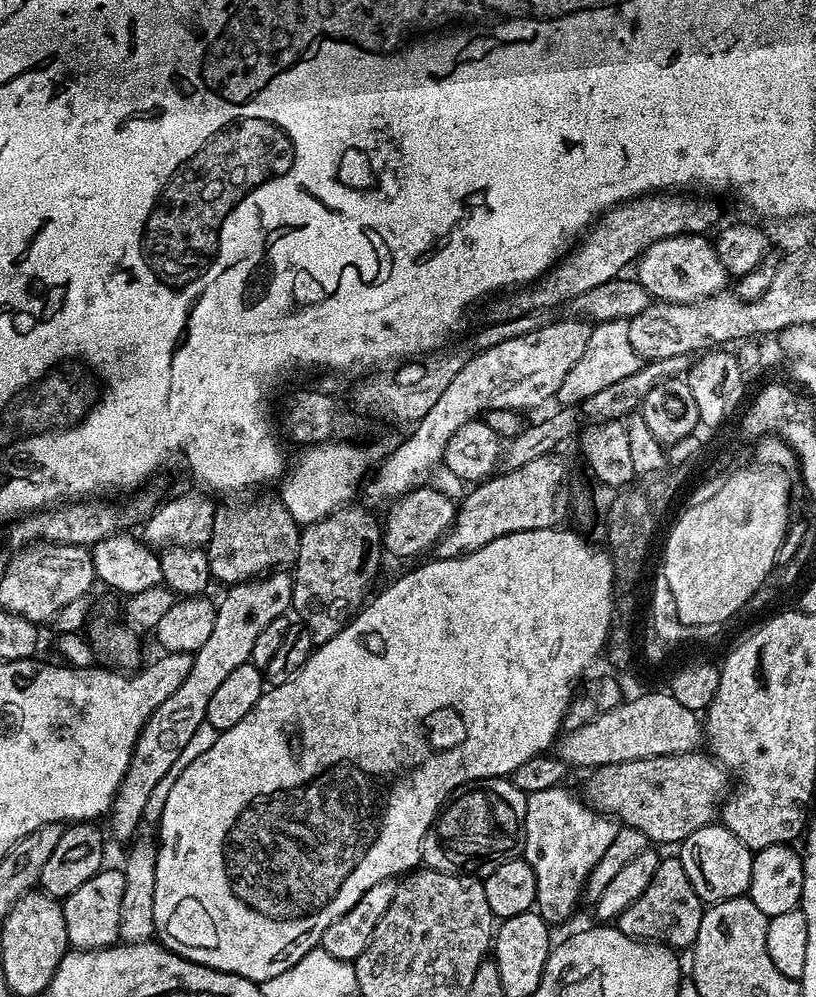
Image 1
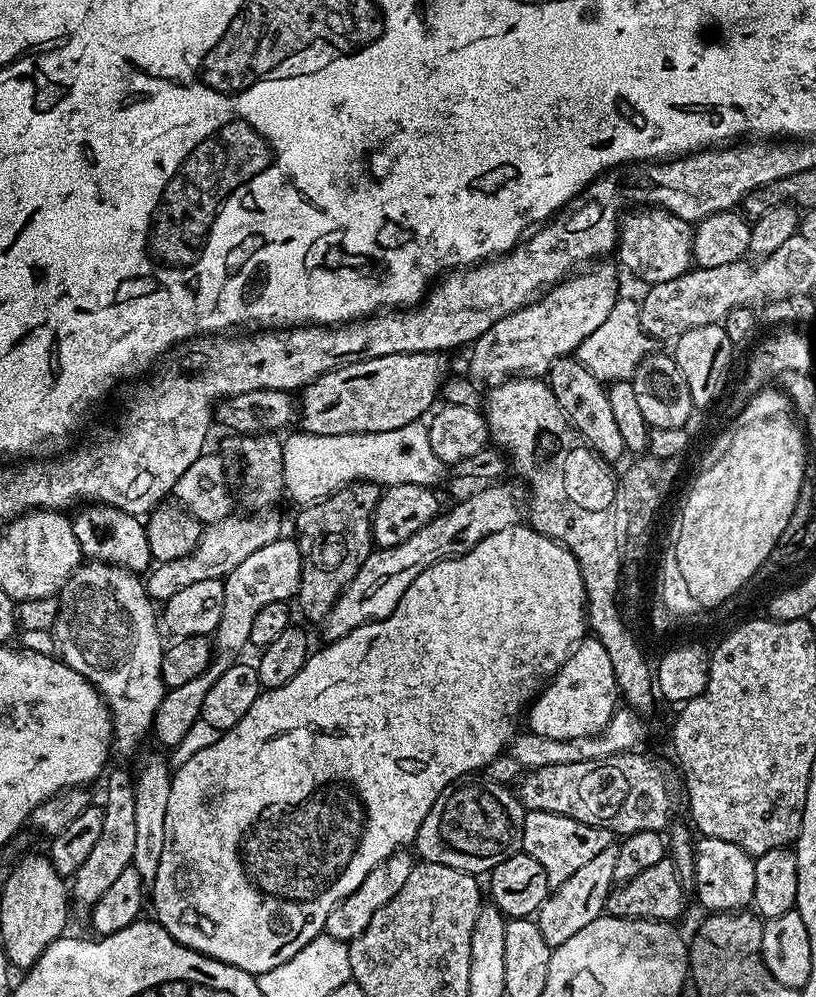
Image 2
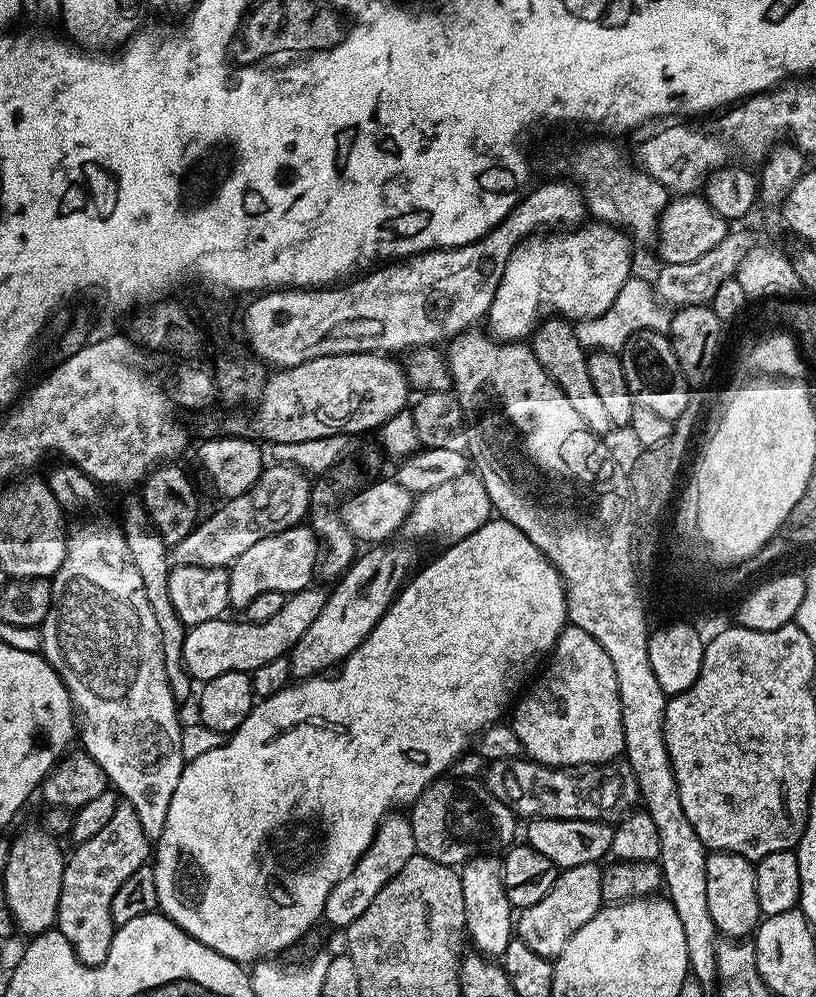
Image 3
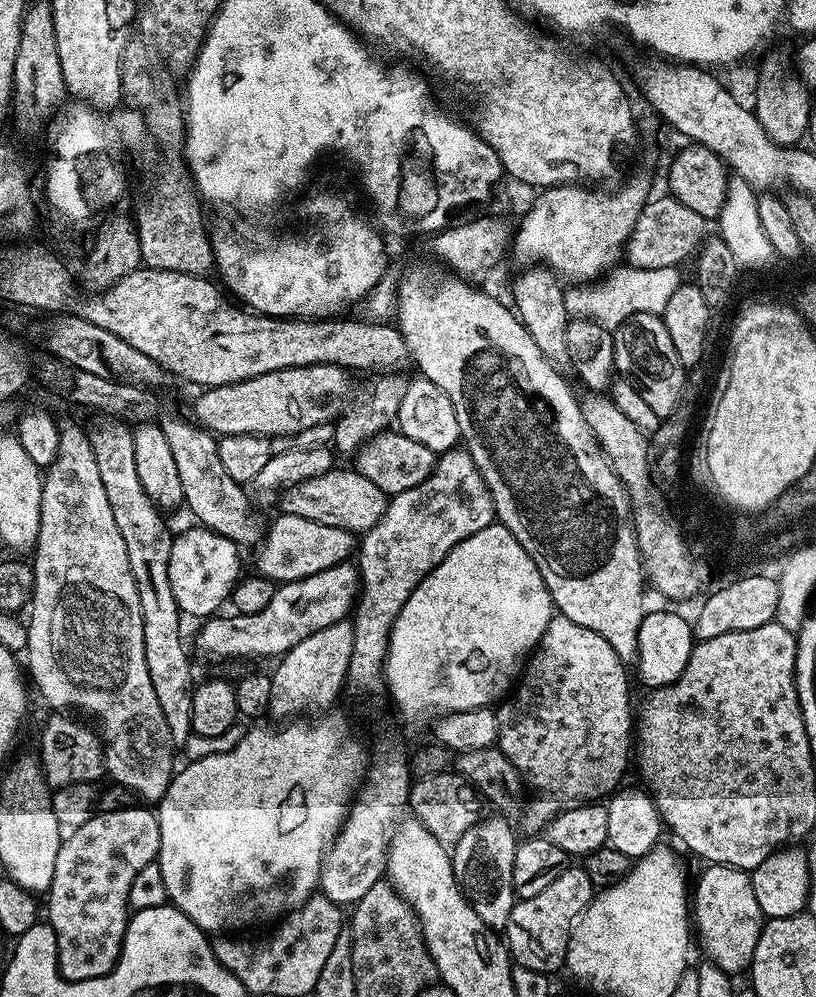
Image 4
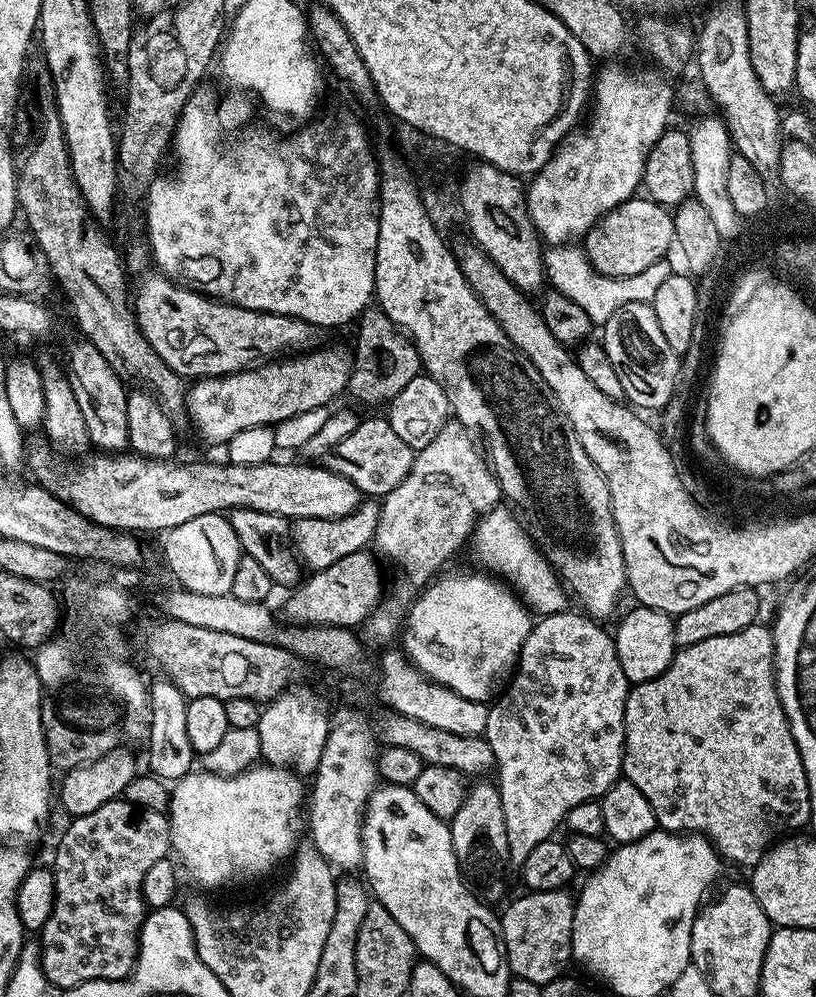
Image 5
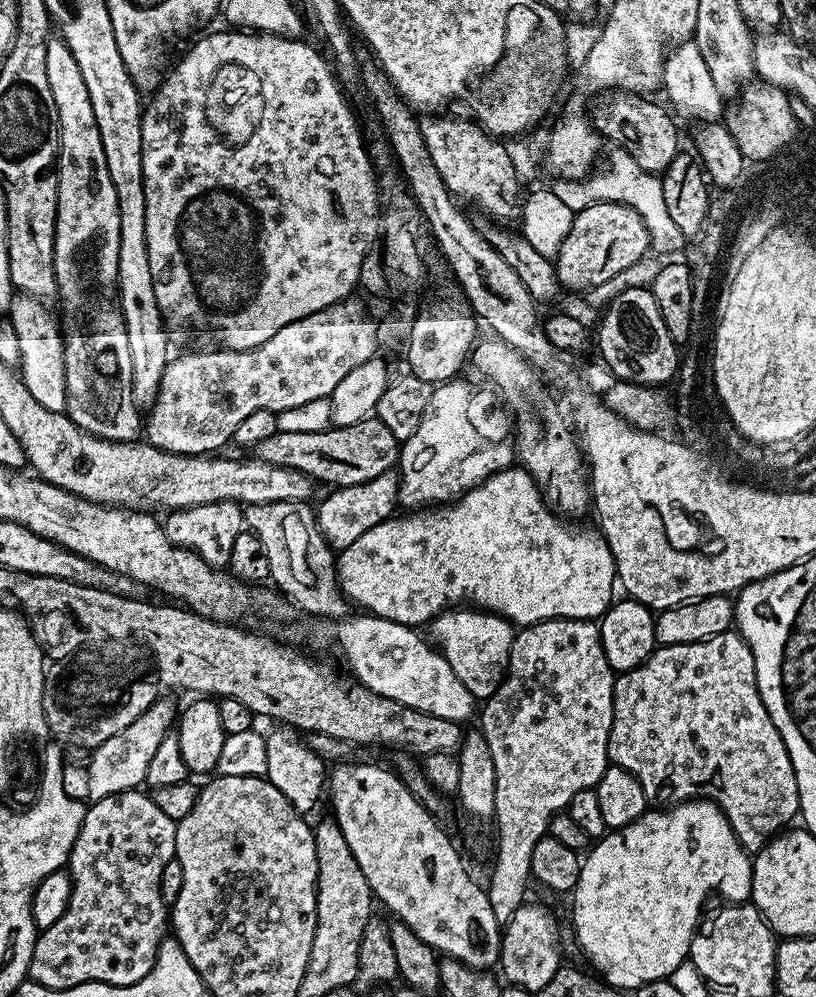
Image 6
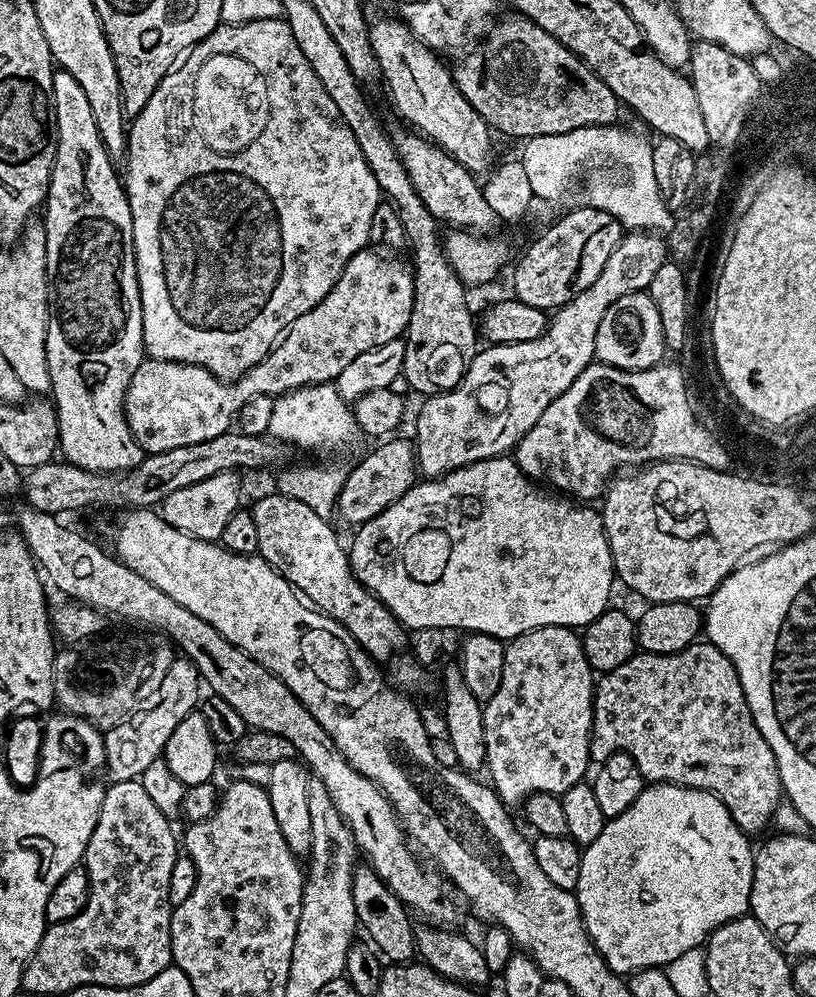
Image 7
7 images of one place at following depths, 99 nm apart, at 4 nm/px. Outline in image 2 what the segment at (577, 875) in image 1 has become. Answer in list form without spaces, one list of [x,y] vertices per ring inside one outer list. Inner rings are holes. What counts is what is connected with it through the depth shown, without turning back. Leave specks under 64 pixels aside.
[[[525,811],[524,829],[522,830],[522,848],[530,858],[536,859],[546,870],[549,885],[555,886],[566,882],[570,874],[575,874],[581,866],[586,866],[590,858],[602,854],[613,843],[614,833],[598,826],[586,826],[574,818],[549,812]]]

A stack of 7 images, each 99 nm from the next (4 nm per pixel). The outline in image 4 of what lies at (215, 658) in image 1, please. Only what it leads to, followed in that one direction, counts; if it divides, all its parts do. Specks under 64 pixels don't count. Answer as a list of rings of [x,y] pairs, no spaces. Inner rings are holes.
[[[280,514],[269,528],[267,525],[266,535],[259,545],[259,575],[265,580],[289,584],[345,563],[357,548],[357,537],[346,530],[338,530],[338,526],[322,526],[322,522],[310,522],[310,518]],[[151,807],[97,811],[60,842],[54,878],[46,893],[46,923],[54,930],[58,966],[66,980],[89,980],[111,972],[128,929],[128,895],[134,874],[160,855],[160,822]]]

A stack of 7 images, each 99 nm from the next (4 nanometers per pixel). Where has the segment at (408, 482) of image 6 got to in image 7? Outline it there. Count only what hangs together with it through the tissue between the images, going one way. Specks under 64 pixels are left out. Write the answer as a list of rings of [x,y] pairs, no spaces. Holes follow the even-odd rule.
[[[629,231],[621,235],[614,254],[610,254],[606,266],[602,266],[598,282],[582,290],[582,294],[574,297],[569,304],[555,309],[548,328],[540,337],[533,341],[481,347],[458,386],[454,386],[449,392],[429,396],[423,401],[424,405],[416,416],[416,436],[414,435],[419,475],[424,478],[444,476],[467,464],[511,453],[517,442],[534,426],[534,422],[542,418],[542,410],[546,410],[546,406],[550,406],[550,402],[554,402],[554,398],[558,398],[558,394],[568,389],[570,382],[574,382],[574,378],[578,378],[578,374],[582,374],[582,370],[593,363],[598,326],[602,326],[606,310],[610,310],[610,306],[614,306],[618,298],[626,298],[626,294],[647,290],[654,274],[658,274],[658,270],[668,259],[669,250],[663,235],[655,231]]]

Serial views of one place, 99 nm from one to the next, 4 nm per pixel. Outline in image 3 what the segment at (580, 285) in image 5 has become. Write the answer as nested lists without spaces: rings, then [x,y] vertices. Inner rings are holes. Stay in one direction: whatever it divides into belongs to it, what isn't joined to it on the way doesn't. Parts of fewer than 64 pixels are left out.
[[[631,276],[618,292],[618,298],[602,315],[593,320],[577,321],[573,328],[579,344],[586,350],[618,352],[636,332],[653,331],[666,334],[672,324],[671,313],[671,309],[659,300],[649,279],[646,281],[638,276]]]

